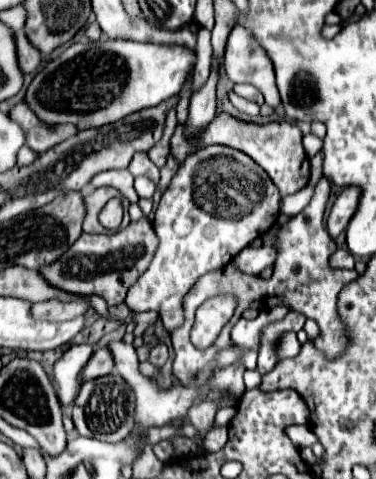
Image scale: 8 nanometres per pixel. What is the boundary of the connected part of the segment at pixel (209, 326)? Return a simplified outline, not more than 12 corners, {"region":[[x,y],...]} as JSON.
{"region":[[232,294],[208,298],[196,312],[194,346],[210,348],[236,310]]}

